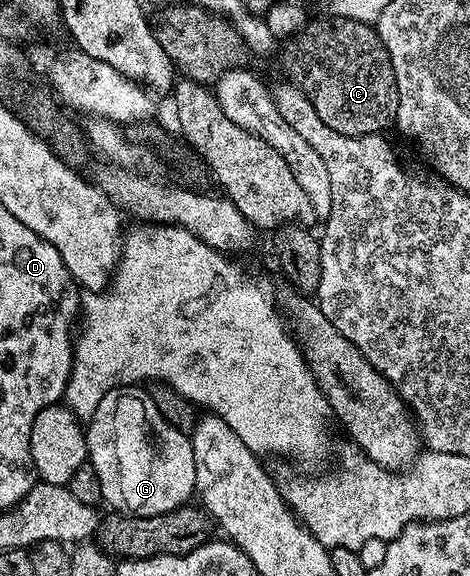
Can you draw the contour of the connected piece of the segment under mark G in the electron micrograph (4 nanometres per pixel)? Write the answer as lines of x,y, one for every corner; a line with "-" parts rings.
122,386
113,388
103,398
103,402
99,402
99,406
95,406
95,414
87,421
87,431
85,441
89,447
88,463
92,464
95,474
99,474
99,486
101,487
101,499
107,505
110,504
112,511
117,514
127,516
158,516
159,514
167,514
173,512
177,508
184,508
190,503
189,499
194,499
197,491
197,483
195,482
195,454
193,453
193,441
188,435
179,430
175,430
175,426
171,426
163,418
163,414
159,414
159,410
155,410
155,402
151,402
148,391
141,386

